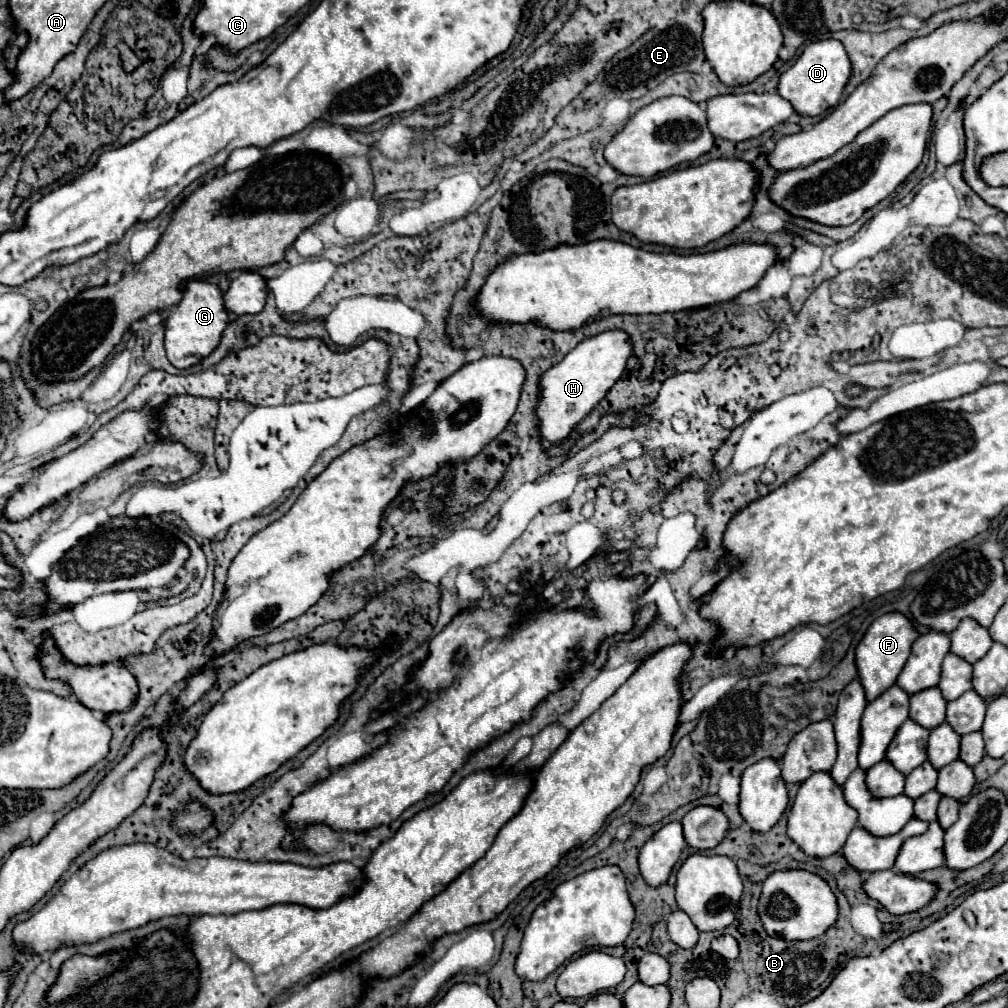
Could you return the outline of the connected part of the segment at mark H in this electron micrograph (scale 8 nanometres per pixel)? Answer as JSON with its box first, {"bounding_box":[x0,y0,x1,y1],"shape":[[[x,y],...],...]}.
{"bounding_box":[534,332,632,446],"shape":[[[602,332],[600,336],[582,340],[572,352],[568,352],[568,356],[564,356],[562,362],[558,362],[556,366],[542,372],[540,380],[538,380],[538,402],[534,406],[534,414],[538,420],[538,432],[540,432],[542,440],[546,440],[554,446],[566,442],[570,432],[602,402],[602,398],[608,394],[608,390],[622,376],[624,364],[630,354],[632,354],[632,346],[628,344],[628,336],[624,336],[624,332]]]}

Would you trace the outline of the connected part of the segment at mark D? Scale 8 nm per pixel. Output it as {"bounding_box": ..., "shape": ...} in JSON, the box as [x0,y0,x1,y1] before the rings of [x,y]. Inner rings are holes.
{"bounding_box":[778,40,850,116],"shape":[[[818,40],[804,48],[796,64],[790,66],[778,82],[778,94],[792,104],[800,116],[818,116],[834,108],[842,96],[842,90],[850,78],[850,60],[844,46],[838,40]]]}

